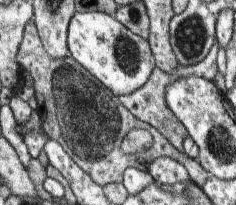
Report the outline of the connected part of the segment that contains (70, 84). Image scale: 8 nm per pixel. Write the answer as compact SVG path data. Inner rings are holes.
M33 19L29 20L24 27L24 34L22 42L20 43L17 55L17 63L21 70L28 70L33 77L34 89L37 89L37 75L41 81L47 81L51 87L51 95L55 99L55 107L53 109L57 113L57 123L59 123L59 135L61 137L53 137L53 133L49 133L49 137L57 140L69 154L69 157L75 161L85 173L91 176L91 179L104 188L107 184L121 184L123 181L123 174L127 168L135 168L144 172L148 171L149 165L158 157L167 156L177 161L187 169L191 181L197 184L200 188L207 181L213 177L208 171L202 168L202 165L194 159L191 159L187 154L180 152L170 144L152 125L145 123L143 120L136 118L122 103L110 89L107 89L96 77L93 77L73 56L67 55L62 58L53 59L44 49L44 45L40 40L38 29L35 27ZM143 128L150 131L153 136L154 143L148 151L137 154L125 154L121 150L121 141L123 137L131 131L131 129Z

